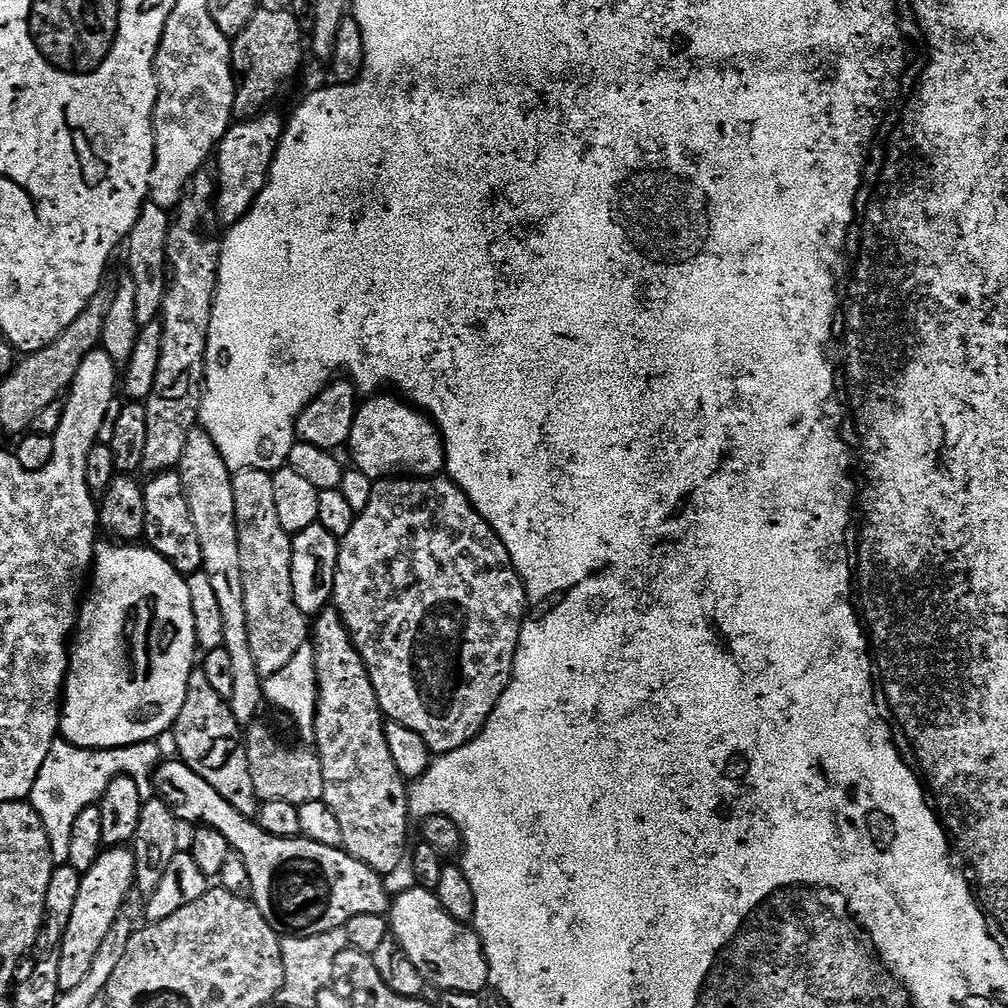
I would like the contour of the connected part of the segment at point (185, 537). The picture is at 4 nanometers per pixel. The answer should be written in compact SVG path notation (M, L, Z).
M179 471L160 472L144 484L146 498L146 530L143 539L147 547L153 548L174 570L187 578L201 571L202 546L198 542L198 530L194 526L194 518L190 518L190 502L186 502L186 494L182 486Z

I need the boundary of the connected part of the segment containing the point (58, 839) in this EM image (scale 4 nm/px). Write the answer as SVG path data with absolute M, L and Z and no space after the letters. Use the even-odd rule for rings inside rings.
M63 738L54 741L50 754L46 754L46 762L42 762L42 770L38 770L30 797L32 809L42 818L42 826L46 826L53 865L68 863L74 821L82 810L99 805L102 794L106 794L106 786L110 786L116 776L134 778L134 782L138 782L138 794L142 794L145 801L153 799L154 777L162 760L160 746L149 742L125 748L79 748Z

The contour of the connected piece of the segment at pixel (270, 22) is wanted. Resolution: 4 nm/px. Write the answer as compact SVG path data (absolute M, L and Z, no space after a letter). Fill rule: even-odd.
M261 7L250 18L246 30L232 40L232 71L236 78L236 101L234 113L240 118L251 118L260 115L269 107L271 100L280 96L280 91L300 72L300 63L306 56L306 32L300 29L301 17L291 10L268 10Z

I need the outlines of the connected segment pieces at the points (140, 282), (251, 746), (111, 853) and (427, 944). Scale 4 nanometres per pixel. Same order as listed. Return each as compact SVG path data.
M149 202L144 205L142 214L138 214L138 222L134 222L134 230L130 230L126 241L126 249L128 248L126 272L134 282L134 311L138 314L138 322L141 326L154 322L164 311L164 299L170 287L169 223L169 209Z
M263 722L247 725L246 743L250 758L250 778L254 778L254 790L260 801L290 802L299 806L324 799L322 762L311 747L291 748L283 744Z
M124 846L101 851L98 862L90 866L88 872L83 873L82 890L78 890L74 914L70 914L70 926L66 926L66 938L62 938L62 958L58 958L58 986L61 992L74 990L74 986L79 986L86 979L86 974L94 963L94 956L98 954L98 948L105 941L106 934L110 934L110 926L114 926L114 922L120 917L120 911L129 903L128 891L133 891L135 883L136 859L131 850Z
M417 886L397 895L390 909L390 932L406 958L414 962L418 974L441 993L480 994L489 987L488 963L480 935L475 927L450 918L435 891Z

